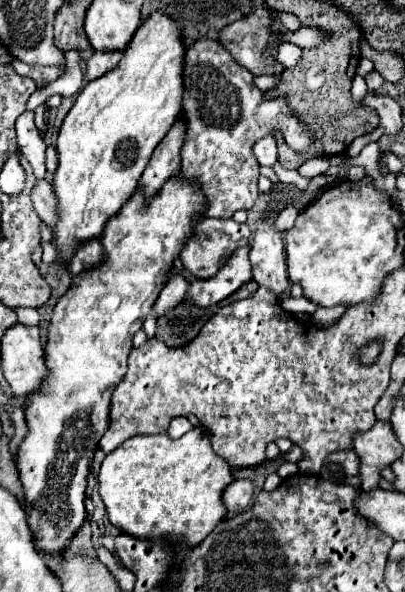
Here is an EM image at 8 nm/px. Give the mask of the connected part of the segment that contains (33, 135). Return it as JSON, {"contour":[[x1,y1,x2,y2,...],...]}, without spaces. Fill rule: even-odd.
{"contour":[[24,111,16,121,16,141,18,141,18,155,26,157,28,163,34,169,36,179,42,179,46,173,44,165,44,151,46,143,40,135,40,131,34,125,34,113]]}

